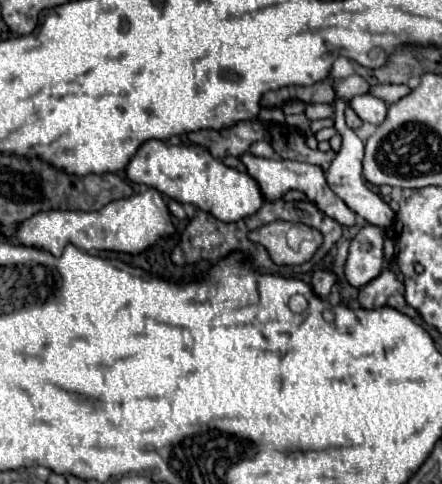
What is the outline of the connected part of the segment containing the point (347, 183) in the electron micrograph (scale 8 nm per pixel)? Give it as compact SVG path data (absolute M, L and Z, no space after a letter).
M338 112L334 114L334 126L336 126L338 134L342 136L342 148L340 148L338 156L332 160L330 170L326 172L328 186L332 188L332 192L334 192L334 194L338 194L338 196L344 200L344 204L346 204L352 212L360 214L360 216L362 216L362 218L366 218L370 224L380 226L380 228L390 226L390 224L392 224L392 220L394 220L394 212L392 212L392 208L390 208L386 202L382 202L382 198L380 198L378 194L374 194L372 190L368 190L368 188L366 188L366 184L364 184L364 180L362 180L362 156L364 156L364 142L356 136L356 132L354 132L352 128L348 128L348 126L346 126L346 122L344 122L344 114L338 114Z

